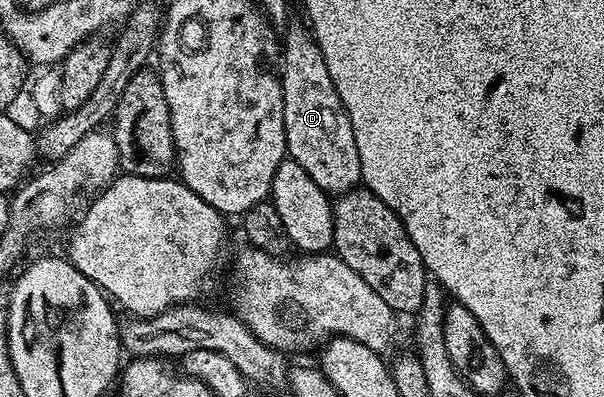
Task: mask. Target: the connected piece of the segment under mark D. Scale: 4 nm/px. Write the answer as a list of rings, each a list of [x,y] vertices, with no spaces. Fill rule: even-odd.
[[[288,20],[281,35],[282,113],[288,158],[305,168],[305,173],[324,192],[331,195],[346,193],[356,188],[360,175],[360,156],[353,136],[347,109],[337,95],[336,87],[325,66],[320,47],[312,37],[310,28],[302,21]]]

